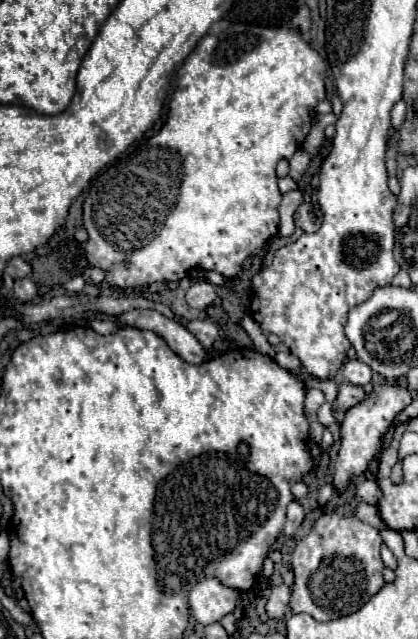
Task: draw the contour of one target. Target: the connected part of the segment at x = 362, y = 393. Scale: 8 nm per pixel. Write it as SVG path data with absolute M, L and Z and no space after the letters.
M340 384L338 388L338 406L340 410L348 410L356 404L360 404L366 398L366 390L362 386L352 386L352 384Z

